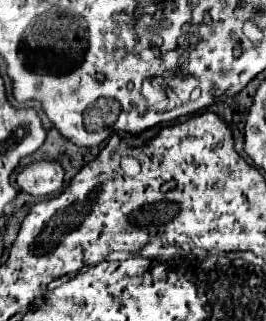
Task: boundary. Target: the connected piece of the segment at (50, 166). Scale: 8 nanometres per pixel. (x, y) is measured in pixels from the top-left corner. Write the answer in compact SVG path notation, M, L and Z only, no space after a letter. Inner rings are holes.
M31 161L17 175L17 185L35 197L45 197L61 191L65 169L57 161Z

